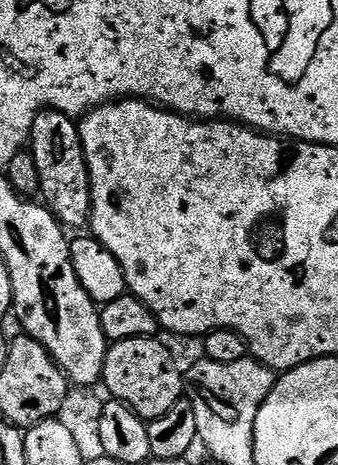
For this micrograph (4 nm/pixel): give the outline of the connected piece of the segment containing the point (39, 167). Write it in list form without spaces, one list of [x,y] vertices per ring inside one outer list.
[[[49,110],[39,112],[38,117],[32,122],[28,151],[36,162],[38,192],[40,196],[43,196],[41,199],[45,207],[49,208],[59,224],[67,229],[85,229],[90,223],[92,190],[90,189],[88,162],[75,117]]]

